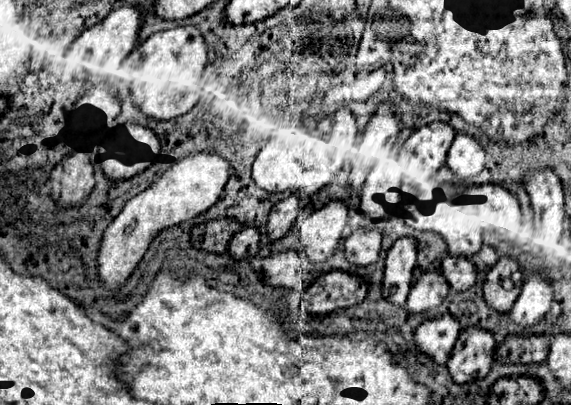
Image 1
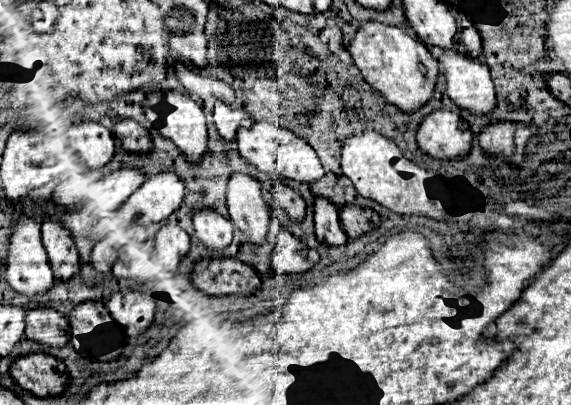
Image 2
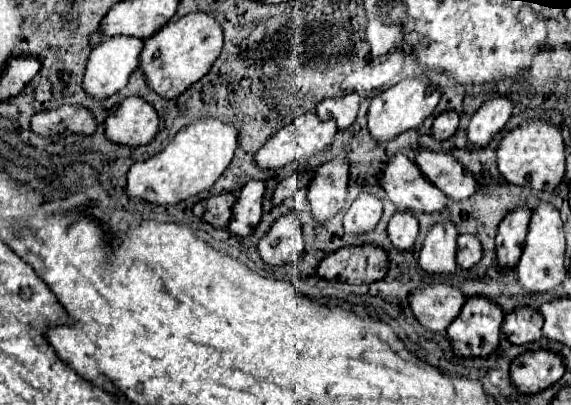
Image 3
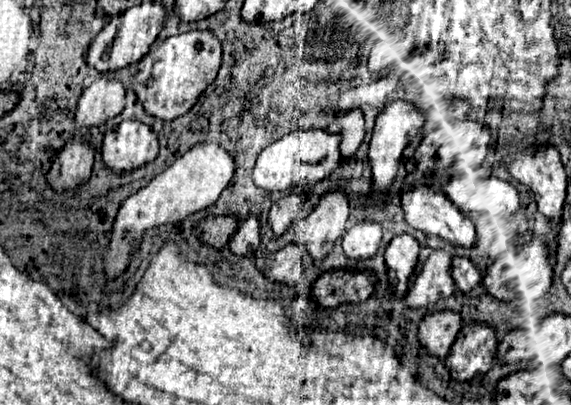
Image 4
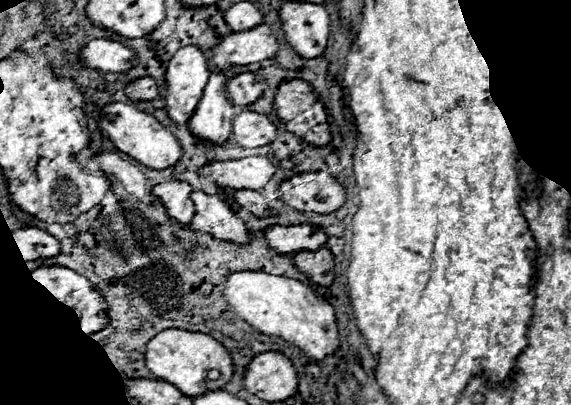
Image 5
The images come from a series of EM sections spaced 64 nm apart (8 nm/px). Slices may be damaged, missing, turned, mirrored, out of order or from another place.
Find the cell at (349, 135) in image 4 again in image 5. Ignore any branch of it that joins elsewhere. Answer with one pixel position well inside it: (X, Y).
(174, 194)

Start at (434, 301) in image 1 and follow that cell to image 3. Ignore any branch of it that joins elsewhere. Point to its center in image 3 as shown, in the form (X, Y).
(438, 256)

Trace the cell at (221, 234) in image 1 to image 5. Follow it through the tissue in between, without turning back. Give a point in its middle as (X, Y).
(318, 264)

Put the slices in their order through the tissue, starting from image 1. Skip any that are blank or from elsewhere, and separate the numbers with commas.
1, 4, 2, 3, 5

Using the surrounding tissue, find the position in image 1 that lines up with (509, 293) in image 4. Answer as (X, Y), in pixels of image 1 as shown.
(509, 289)

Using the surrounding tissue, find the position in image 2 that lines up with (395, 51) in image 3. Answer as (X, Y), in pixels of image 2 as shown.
(178, 56)

